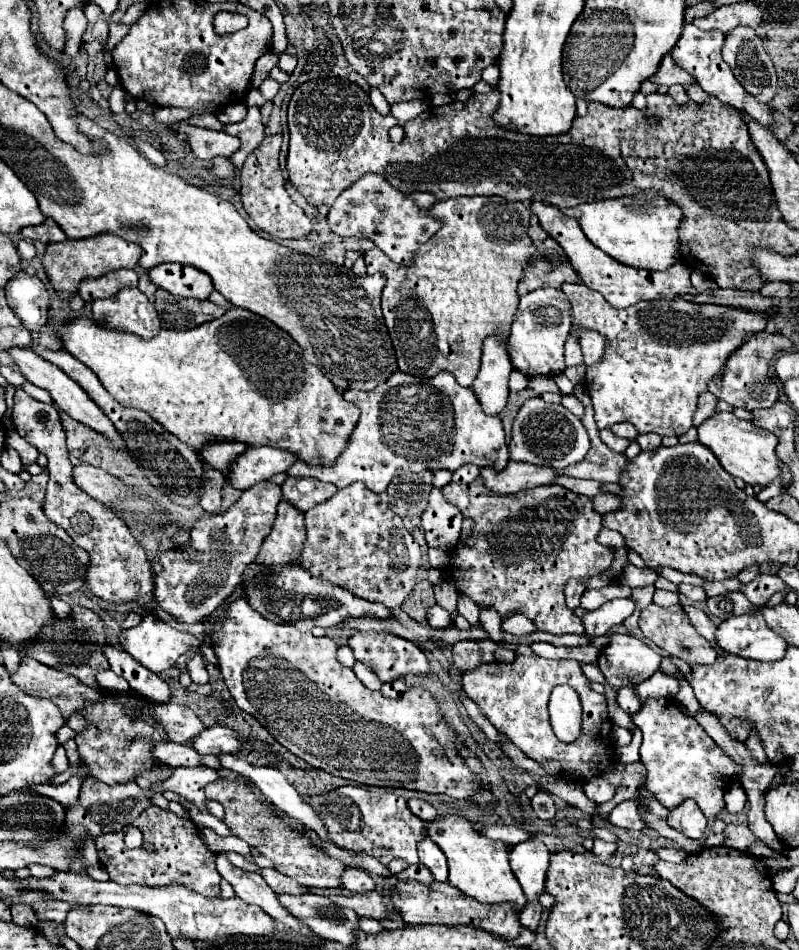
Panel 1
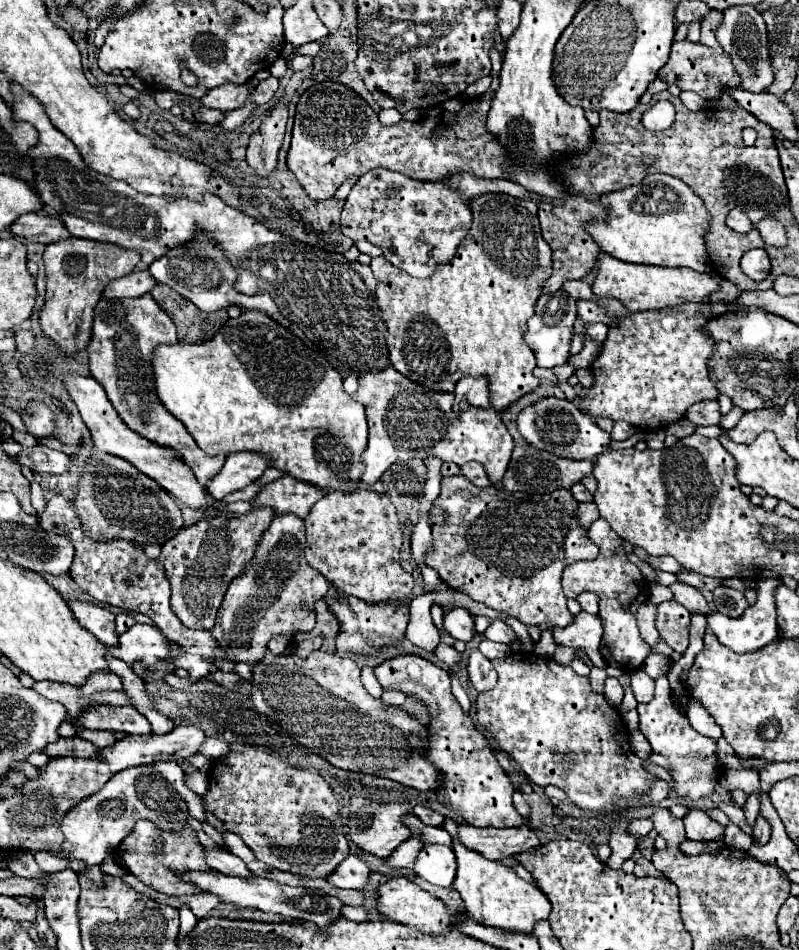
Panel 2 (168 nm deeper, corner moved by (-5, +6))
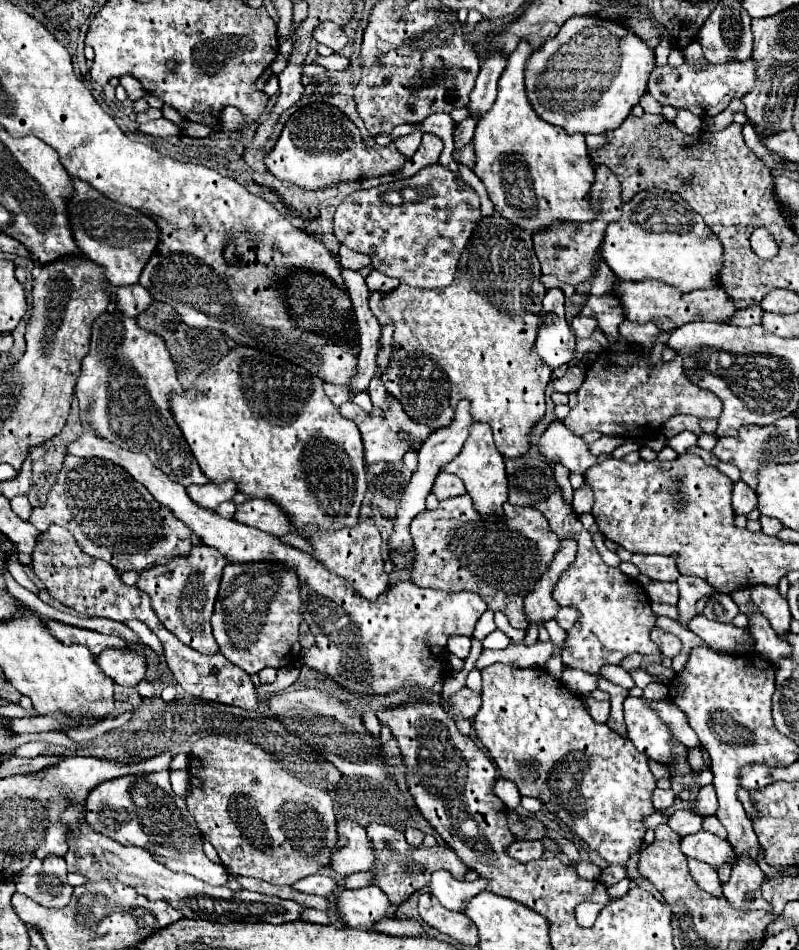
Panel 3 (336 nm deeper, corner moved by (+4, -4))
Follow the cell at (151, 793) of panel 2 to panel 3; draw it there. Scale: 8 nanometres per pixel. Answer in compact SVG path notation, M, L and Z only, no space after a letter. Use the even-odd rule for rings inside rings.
M171 772L121 776L99 784L89 796L85 806L85 824L95 832L119 842L141 846L151 856L175 872L191 874L207 884L225 884L225 866L217 866L203 852L201 832L185 808L185 802L173 794L169 784Z

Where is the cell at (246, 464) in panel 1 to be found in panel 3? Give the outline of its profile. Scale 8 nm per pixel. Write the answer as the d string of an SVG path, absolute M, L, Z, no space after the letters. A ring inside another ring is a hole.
M225 480L221 484L207 482L203 486L189 486L187 492L191 494L191 500L195 500L199 506L215 510L221 502L233 498L233 494L237 492L237 484L233 480Z

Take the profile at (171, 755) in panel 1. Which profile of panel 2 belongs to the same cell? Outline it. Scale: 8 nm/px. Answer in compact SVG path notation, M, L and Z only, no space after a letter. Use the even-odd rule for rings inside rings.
M88 706L80 716L80 726L88 730L110 730L124 734L152 734L150 722L134 708L116 708L116 706Z

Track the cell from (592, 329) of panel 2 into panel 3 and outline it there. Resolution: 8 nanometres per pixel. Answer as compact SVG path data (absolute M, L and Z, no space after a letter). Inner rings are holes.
M577 316L573 322L571 322L571 328L575 332L575 338L589 338L595 330L597 330L597 322L593 318L583 318L583 316Z

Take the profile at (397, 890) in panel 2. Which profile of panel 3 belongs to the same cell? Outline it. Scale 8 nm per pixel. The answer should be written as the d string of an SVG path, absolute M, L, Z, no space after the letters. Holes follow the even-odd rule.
M365 886L357 890L341 890L337 896L339 914L351 928L369 930L375 922L387 918L389 898L379 886Z

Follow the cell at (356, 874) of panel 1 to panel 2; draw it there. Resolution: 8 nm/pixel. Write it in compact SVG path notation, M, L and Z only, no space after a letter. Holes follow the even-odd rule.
M350 854L344 862L340 862L340 866L336 866L332 876L328 876L326 880L336 888L362 888L368 876L368 866L358 856Z

